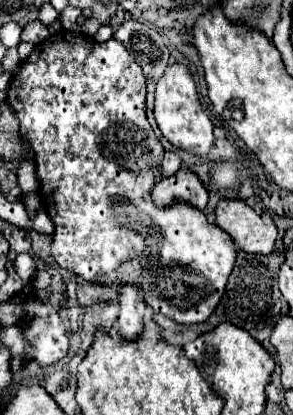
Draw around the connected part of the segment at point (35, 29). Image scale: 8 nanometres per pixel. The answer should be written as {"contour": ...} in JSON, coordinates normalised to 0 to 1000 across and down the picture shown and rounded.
{"contour":[[[102,51],[102,55],[82,65],[68,99],[96,99],[96,104],[116,104],[116,108],[123,108],[123,104],[143,104],[164,84],[171,84],[164,65],[150,65],[150,60],[130,55],[130,51]]]}

